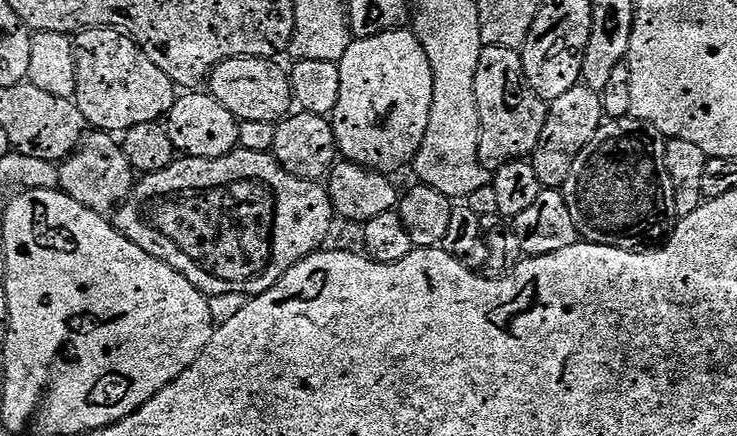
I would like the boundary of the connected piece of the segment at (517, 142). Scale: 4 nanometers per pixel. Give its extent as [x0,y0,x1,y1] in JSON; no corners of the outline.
[474,47,548,170]

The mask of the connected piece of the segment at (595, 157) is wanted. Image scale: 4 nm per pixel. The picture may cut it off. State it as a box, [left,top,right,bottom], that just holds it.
[562,136,678,250]

